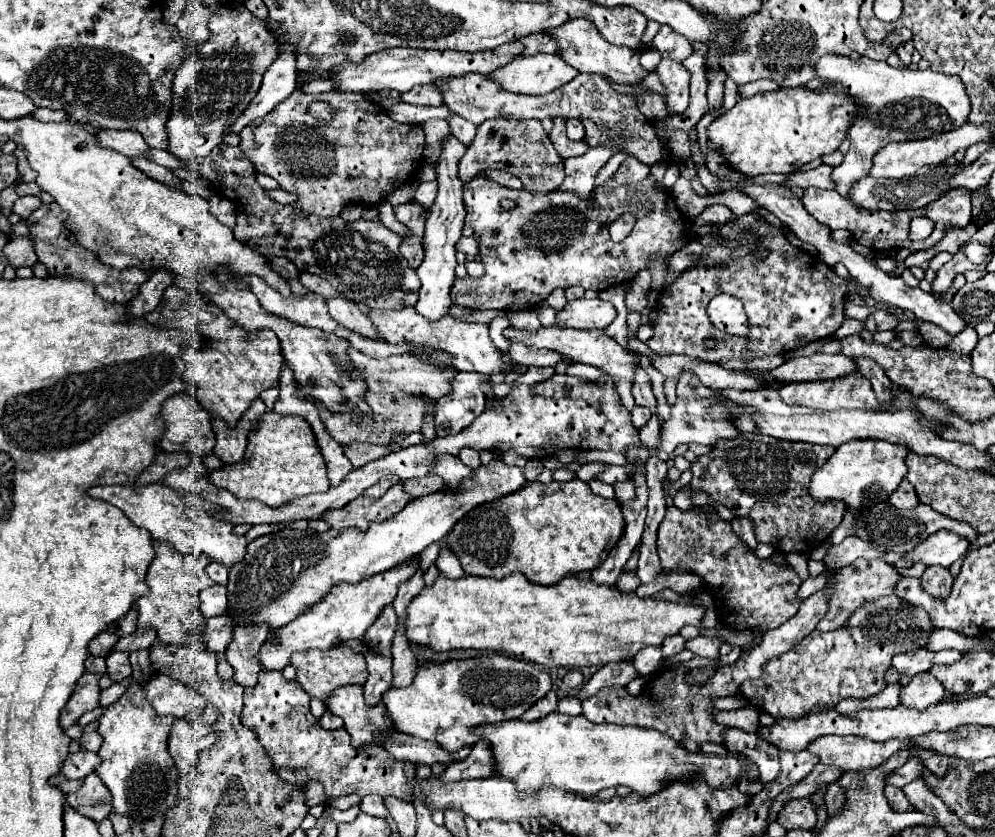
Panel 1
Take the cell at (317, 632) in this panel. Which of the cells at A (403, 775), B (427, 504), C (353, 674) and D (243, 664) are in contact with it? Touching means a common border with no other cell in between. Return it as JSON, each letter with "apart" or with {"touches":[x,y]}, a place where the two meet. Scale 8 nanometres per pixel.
{"A":{"touches":[271,670]},"B":{"touches":[338,584]},"C":{"touches":[311,649]},"D":{"touches":[257,654]}}

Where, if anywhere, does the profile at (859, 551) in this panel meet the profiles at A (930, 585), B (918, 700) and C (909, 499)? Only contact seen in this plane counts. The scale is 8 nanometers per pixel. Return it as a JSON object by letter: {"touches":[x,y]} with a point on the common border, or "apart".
{"A":"apart","B":"apart","C":"apart"}

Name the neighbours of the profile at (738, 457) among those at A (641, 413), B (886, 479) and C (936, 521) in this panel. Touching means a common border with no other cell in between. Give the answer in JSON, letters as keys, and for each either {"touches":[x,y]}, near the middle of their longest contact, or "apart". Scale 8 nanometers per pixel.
{"A":"apart","B":{"touches":[810,480]},"C":{"touches":[839,525]}}

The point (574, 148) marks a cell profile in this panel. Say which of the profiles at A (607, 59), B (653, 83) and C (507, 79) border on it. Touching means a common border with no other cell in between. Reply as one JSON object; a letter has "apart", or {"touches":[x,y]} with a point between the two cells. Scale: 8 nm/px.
{"A":"apart","B":"apart","C":"apart"}

